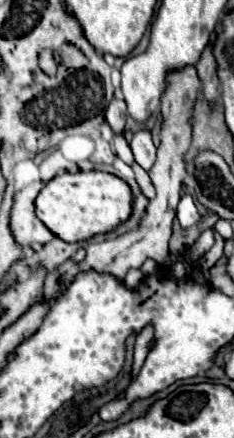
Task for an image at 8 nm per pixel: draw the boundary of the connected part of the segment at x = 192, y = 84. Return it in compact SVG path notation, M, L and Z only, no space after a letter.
M185 67L183 71L169 75L169 87L161 97L161 143L157 149L157 161L149 171L149 177L157 189L157 197L149 201L147 215L143 217L139 229L129 231L117 239L107 239L103 243L89 243L87 255L81 265L73 265L73 261L63 263L65 277L61 277L61 285L69 285L69 277L73 273L81 273L81 269L97 269L97 273L109 273L117 277L119 281L125 279L125 273L129 269L139 269L145 259L155 259L157 263L167 261L169 257L169 239L173 233L173 221L175 221L176 208L180 200L181 187L185 173L185 153L191 145L191 117L193 117L193 105L199 93L199 79L195 75L195 67Z

